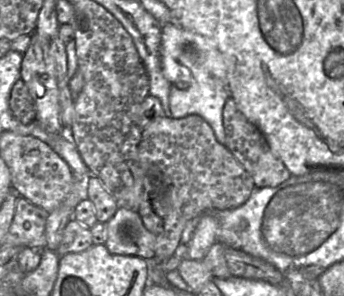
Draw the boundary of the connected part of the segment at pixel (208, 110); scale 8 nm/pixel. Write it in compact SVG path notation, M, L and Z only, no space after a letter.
M178 83L170 88L169 107L173 119L201 116L212 128L216 140L225 146L222 112L228 98L230 95L226 89L211 88L207 84Z

